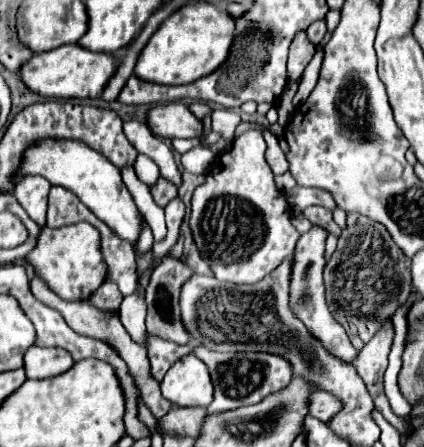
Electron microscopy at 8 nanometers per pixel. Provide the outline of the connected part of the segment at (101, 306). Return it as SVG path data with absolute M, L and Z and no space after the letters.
M106 280L96 292L90 294L90 298L86 298L86 302L90 302L92 306L96 306L98 310L104 310L108 314L118 314L122 294L120 294L120 290L118 290L118 286L114 282Z

